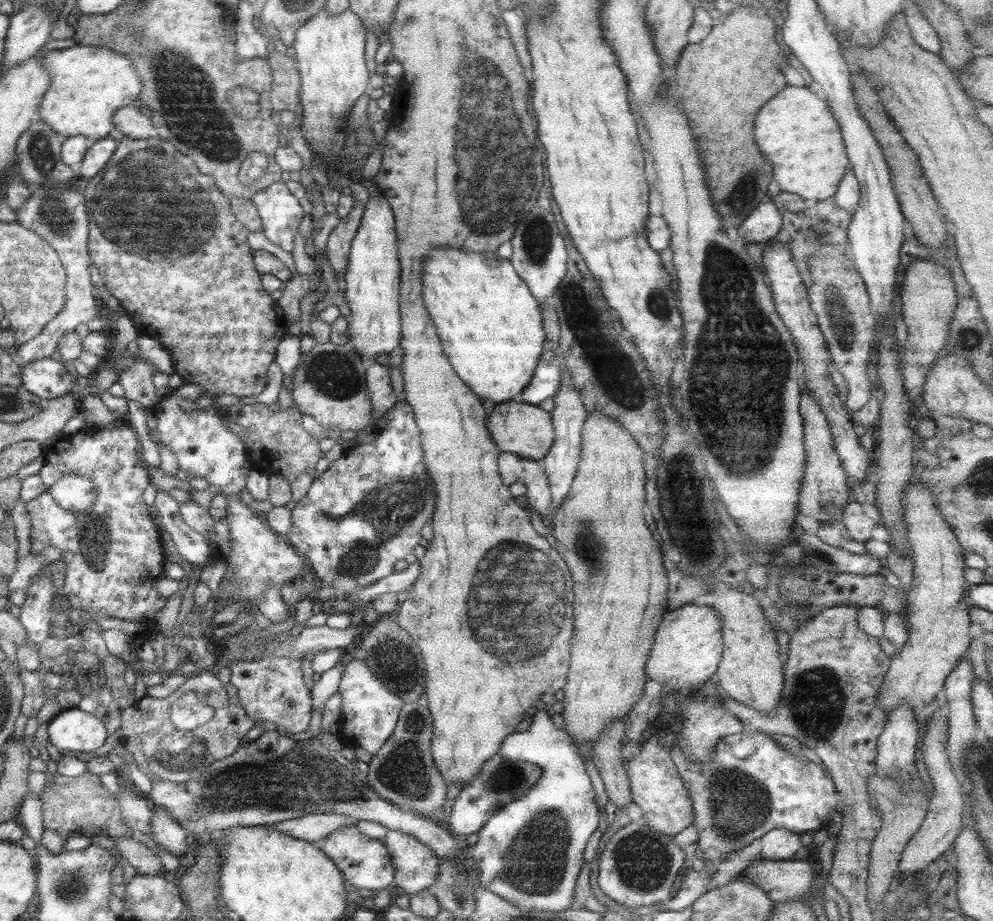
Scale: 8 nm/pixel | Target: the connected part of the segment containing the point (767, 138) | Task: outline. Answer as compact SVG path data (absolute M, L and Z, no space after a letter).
M786 86L760 110L756 116L756 145L762 151L766 160L772 162L774 180L778 182L781 191L786 191L802 197L804 200L831 200L840 184L840 180L850 167L846 156L844 141L838 121L832 115L826 101L812 93L808 87Z

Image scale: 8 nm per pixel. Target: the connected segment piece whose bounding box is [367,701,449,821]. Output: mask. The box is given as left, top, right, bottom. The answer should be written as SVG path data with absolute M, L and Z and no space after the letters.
M418 701L403 703L392 734L370 760L367 780L376 794L402 811L438 821L443 816L443 806L449 803L446 799L448 786L431 756L432 734L432 717L427 706Z

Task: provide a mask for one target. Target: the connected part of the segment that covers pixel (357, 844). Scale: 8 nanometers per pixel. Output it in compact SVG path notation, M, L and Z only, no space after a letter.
M356 825L340 827L324 837L321 849L342 870L343 878L352 892L358 889L382 892L393 883L395 870L386 846L377 838L364 835Z

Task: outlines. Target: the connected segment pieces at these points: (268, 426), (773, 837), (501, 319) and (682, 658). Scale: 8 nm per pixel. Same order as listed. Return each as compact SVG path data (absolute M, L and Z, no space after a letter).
M252 402L241 406L240 404L234 404L225 409L225 413L228 415L228 420L232 420L236 424L240 424L246 433L245 450L248 452L249 461L253 464L254 468L262 471L268 475L280 475L285 478L291 488L291 499L298 502L302 500L307 494L308 488L318 477L318 473L315 471L315 466L318 460L324 456L324 453L320 450L320 439L316 439L312 434L308 433L304 427L302 427L302 414L293 408L288 409L270 410L268 406Z
M769 830L763 837L760 837L761 855L759 857L770 861L790 860L802 846L798 835L790 830Z
M434 250L428 260L426 260L426 266L424 266L424 290L422 290L422 297L424 298L424 305L430 313L431 322L436 328L438 337L440 338L445 355L448 357L452 368L456 371L456 374L462 379L462 382L476 394L477 398L484 400L490 400L495 405L507 402L509 400L519 399L523 394L524 388L528 386L532 376L534 376L534 370L538 366L538 358L542 354L542 350L547 345L546 334L543 328L543 319L540 311L540 305L533 298L532 292L528 289L528 286L524 283L524 280L515 272L513 264L508 259L502 259L498 254L460 254L460 250Z
M684 605L664 613L654 634L654 642L646 662L649 680L668 684L670 690L704 685L717 671L722 658L722 621L720 613L706 605Z

